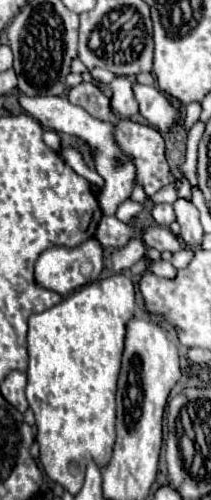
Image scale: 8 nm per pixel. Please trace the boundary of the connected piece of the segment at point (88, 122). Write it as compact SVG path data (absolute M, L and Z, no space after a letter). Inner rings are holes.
M20 93L20 107L30 115L34 117L42 127L48 127L48 129L54 129L54 131L62 131L62 133L70 133L82 141L86 141L86 145L92 149L92 155L94 155L94 165L96 165L96 171L104 177L106 185L102 189L102 193L98 195L98 203L100 203L100 209L104 215L114 215L116 213L116 207L126 201L130 197L130 191L132 191L132 183L134 183L134 175L136 175L136 169L132 165L132 161L128 157L122 155L122 151L118 149L118 145L114 143L114 127L110 123L104 123L104 121L98 121L94 119L88 111L84 111L82 107L78 105L72 105L64 95L58 97L58 95L46 95L46 97L28 97L24 93Z

